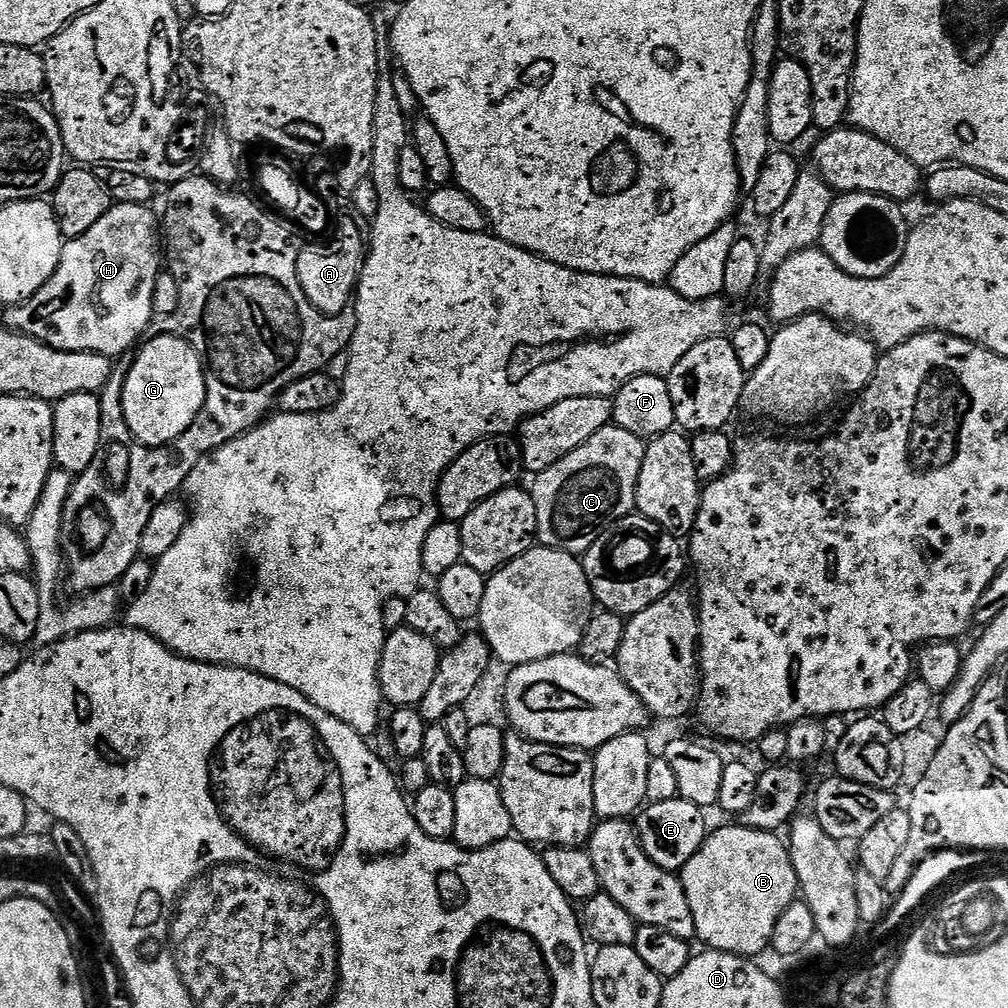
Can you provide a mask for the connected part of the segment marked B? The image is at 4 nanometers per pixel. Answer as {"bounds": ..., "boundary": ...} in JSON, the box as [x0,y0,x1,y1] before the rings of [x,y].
{"bounds":[678,828,797,958],"boundary":[[[720,828],[709,831],[703,846],[686,862],[678,875],[686,890],[686,902],[690,902],[690,914],[694,914],[696,940],[714,952],[729,952],[735,956],[756,958],[759,952],[768,952],[774,925],[782,918],[782,910],[797,899],[796,871],[792,865],[789,849],[774,832],[763,832],[753,828]]]}

